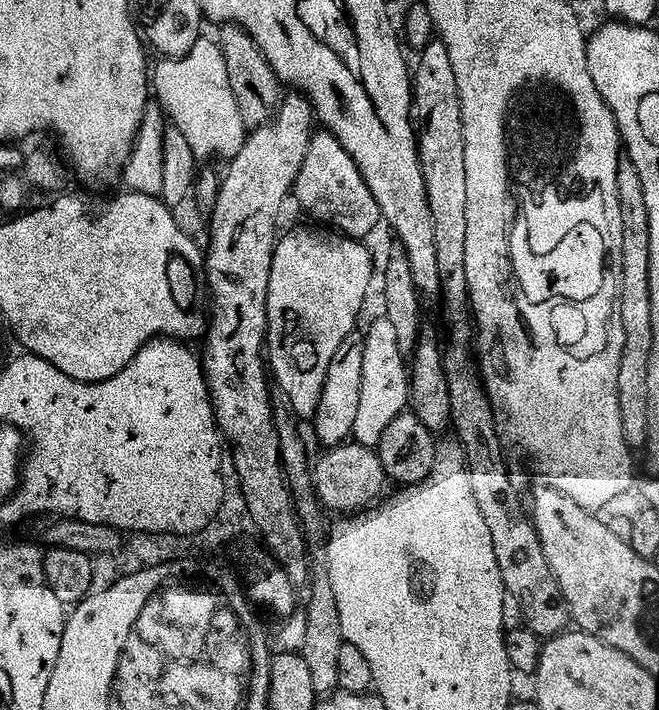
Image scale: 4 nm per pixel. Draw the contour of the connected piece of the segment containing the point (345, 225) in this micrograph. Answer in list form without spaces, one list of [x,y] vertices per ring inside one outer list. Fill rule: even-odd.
[[[313,135],[304,153],[304,159],[300,165],[300,171],[296,173],[296,179],[292,185],[291,195],[296,196],[296,204],[312,220],[317,220],[317,225],[331,230],[345,238],[367,238],[378,228],[378,209],[372,203],[372,197],[367,194],[363,181],[359,178],[351,160],[338,146],[331,146],[327,135]]]

